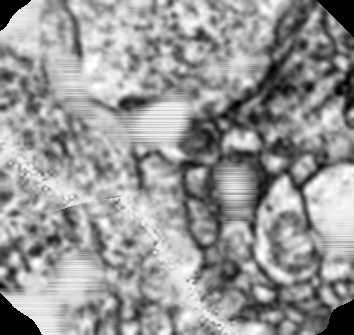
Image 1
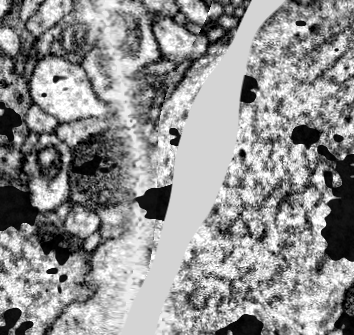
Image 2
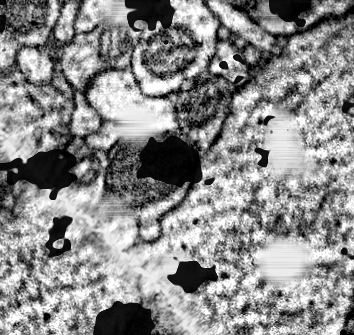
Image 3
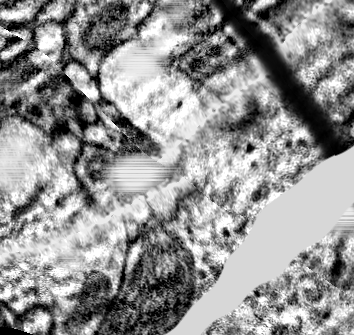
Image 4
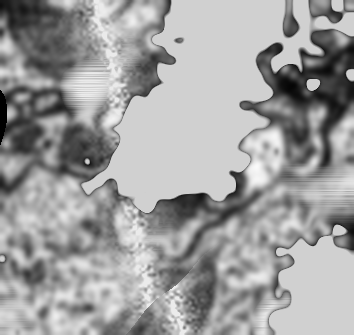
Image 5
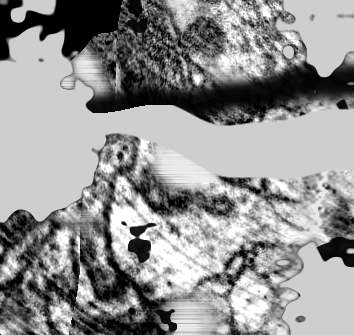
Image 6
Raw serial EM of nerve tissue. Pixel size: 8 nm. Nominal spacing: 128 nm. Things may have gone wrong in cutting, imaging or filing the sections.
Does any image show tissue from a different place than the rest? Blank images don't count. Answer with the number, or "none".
none

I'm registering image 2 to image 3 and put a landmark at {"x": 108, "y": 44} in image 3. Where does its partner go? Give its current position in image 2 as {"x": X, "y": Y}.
{"x": 66, "y": 46}

